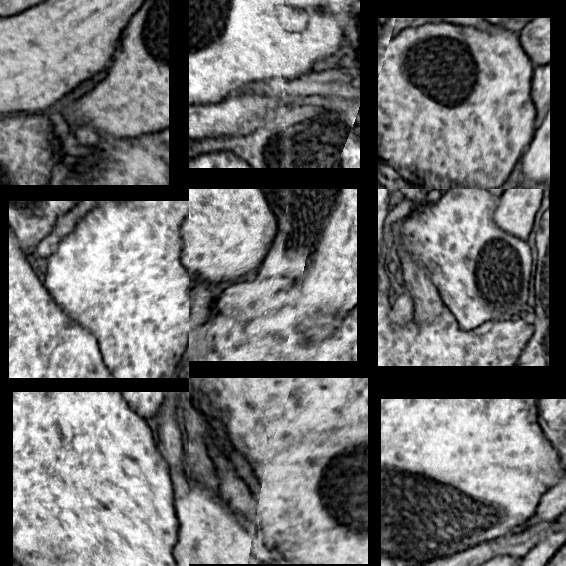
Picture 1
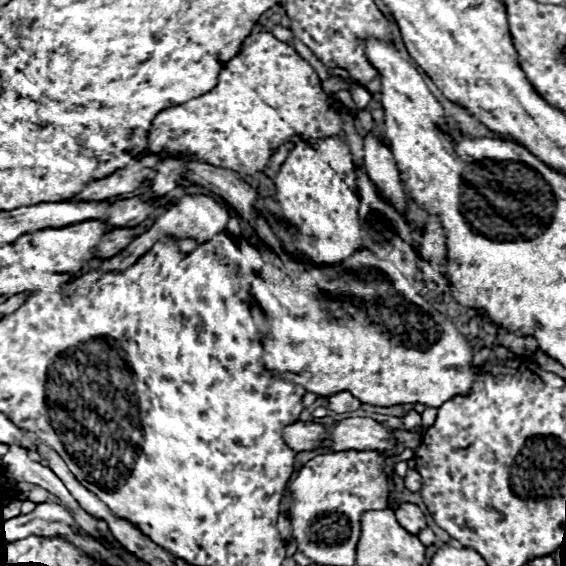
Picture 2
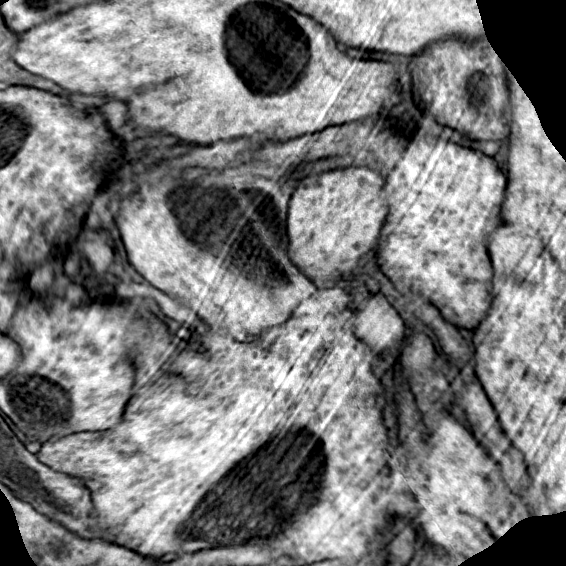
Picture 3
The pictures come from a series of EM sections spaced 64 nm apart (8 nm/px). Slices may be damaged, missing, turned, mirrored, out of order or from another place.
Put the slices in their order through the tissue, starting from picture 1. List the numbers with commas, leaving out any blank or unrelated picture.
1, 3, 2

